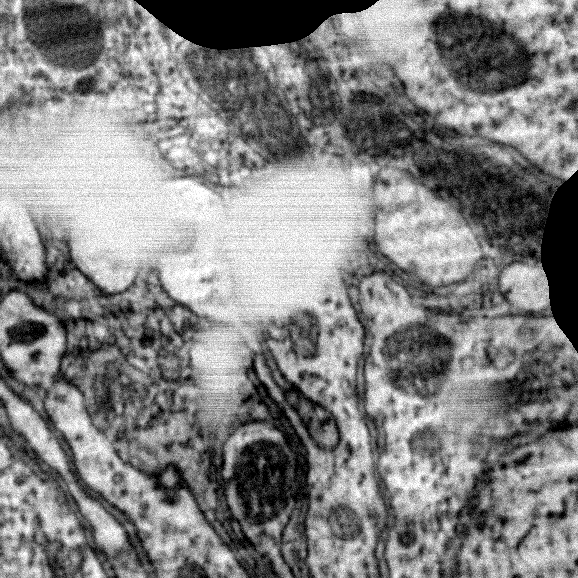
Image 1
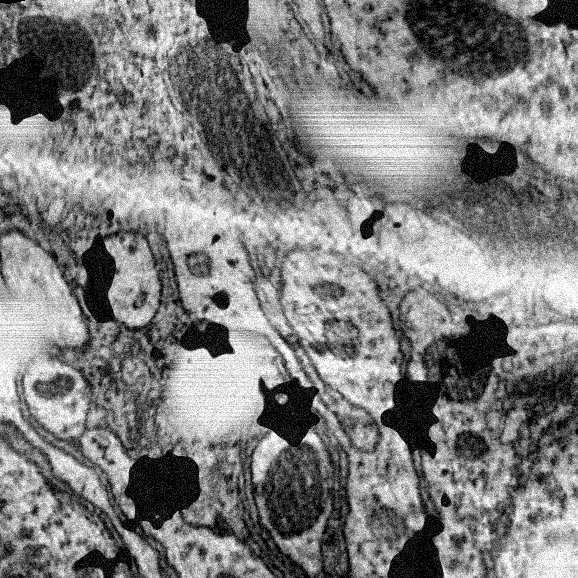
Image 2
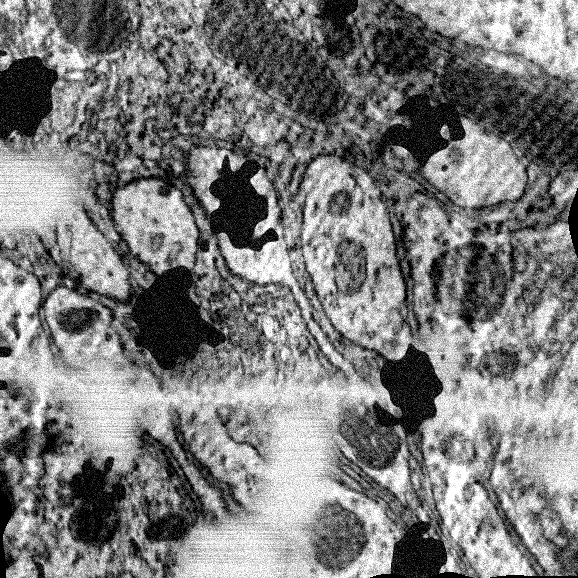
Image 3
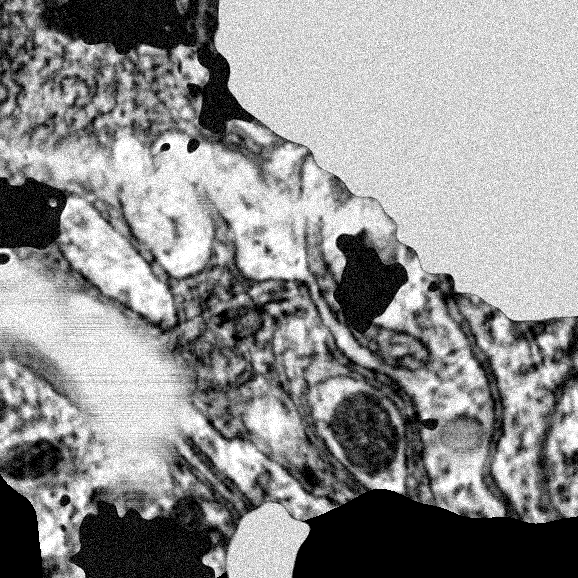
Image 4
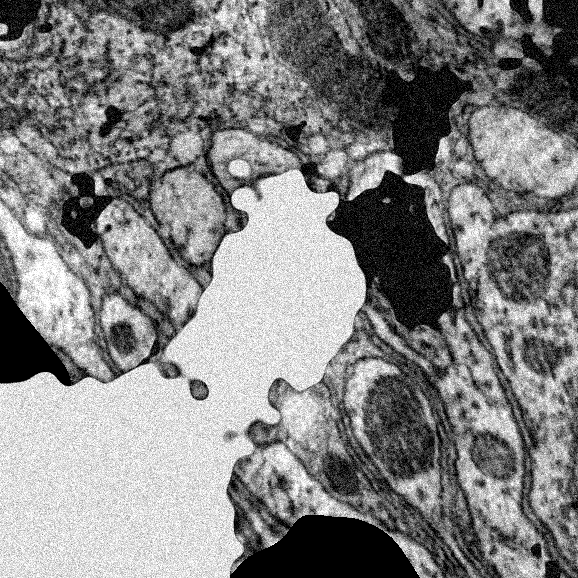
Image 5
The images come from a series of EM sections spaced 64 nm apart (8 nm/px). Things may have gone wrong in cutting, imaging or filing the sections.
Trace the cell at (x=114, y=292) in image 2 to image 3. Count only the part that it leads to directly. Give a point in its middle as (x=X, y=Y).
(x=154, y=217)

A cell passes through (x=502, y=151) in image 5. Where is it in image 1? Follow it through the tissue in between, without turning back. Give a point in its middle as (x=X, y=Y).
(x=428, y=237)

